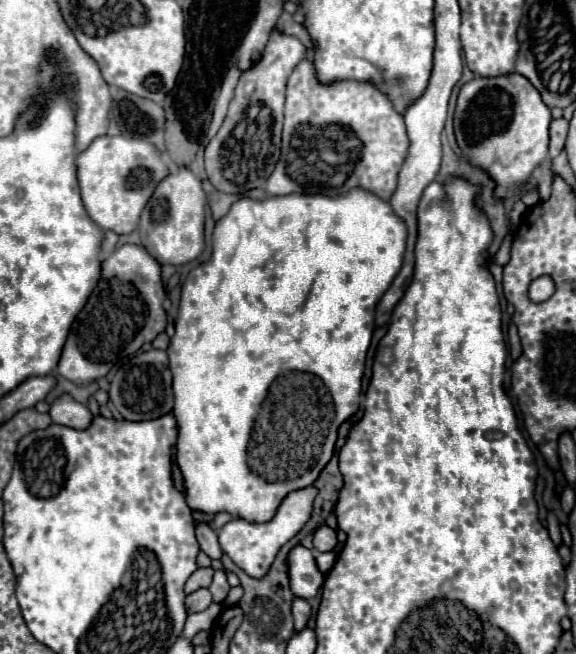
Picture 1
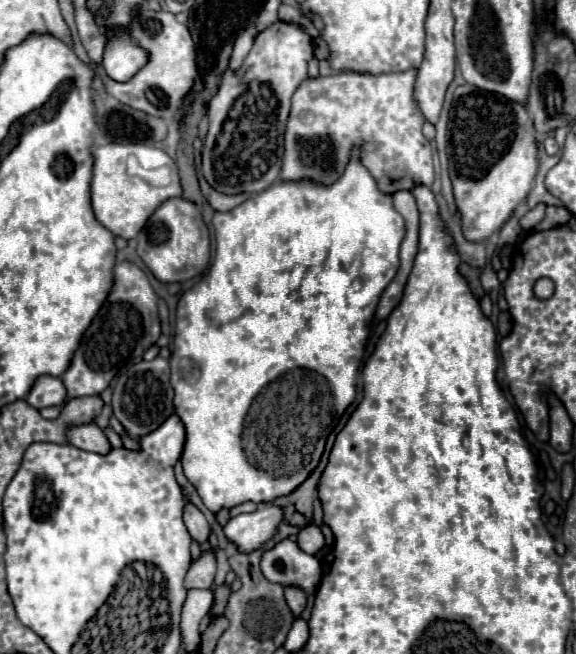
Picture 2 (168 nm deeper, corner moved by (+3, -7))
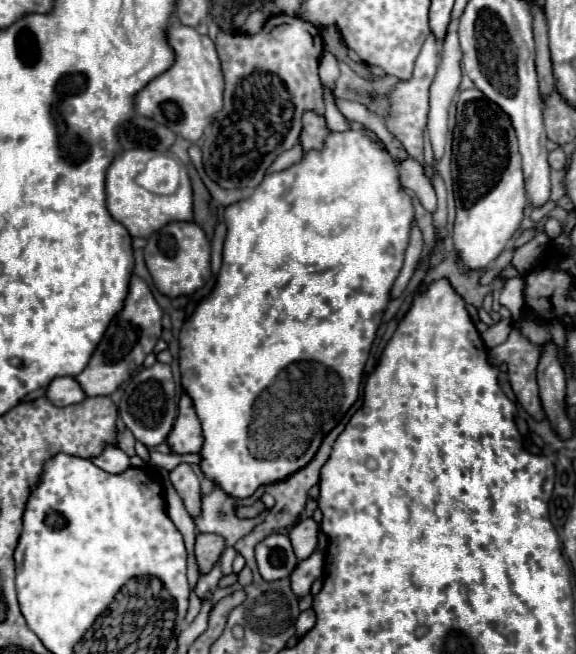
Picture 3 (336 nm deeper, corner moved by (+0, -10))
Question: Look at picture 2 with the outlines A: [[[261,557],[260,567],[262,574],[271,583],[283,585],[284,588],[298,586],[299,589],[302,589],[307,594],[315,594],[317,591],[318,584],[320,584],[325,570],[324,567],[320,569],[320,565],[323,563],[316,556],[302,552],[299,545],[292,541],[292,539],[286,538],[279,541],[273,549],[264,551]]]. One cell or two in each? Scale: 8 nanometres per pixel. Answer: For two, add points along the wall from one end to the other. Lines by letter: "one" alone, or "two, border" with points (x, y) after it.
A: one

